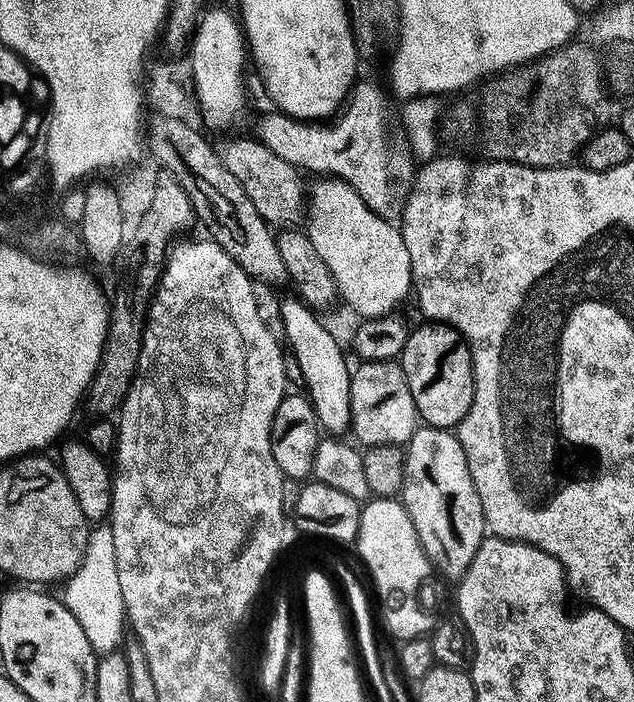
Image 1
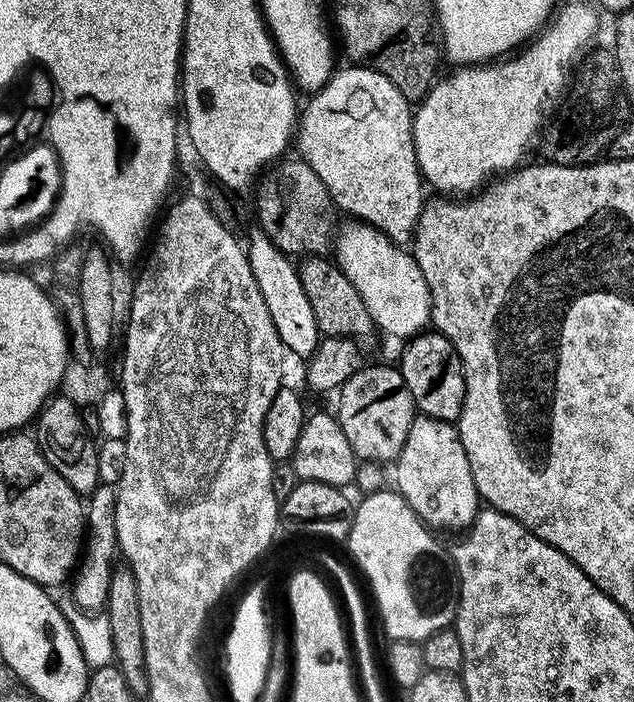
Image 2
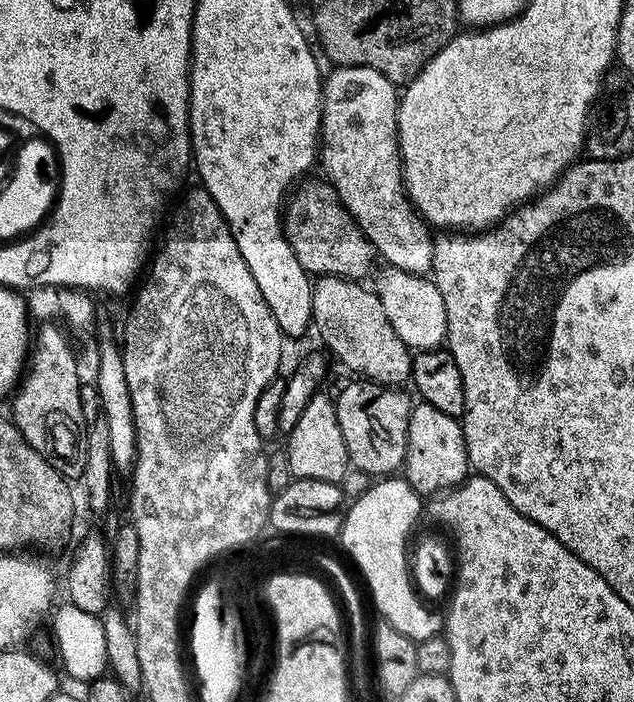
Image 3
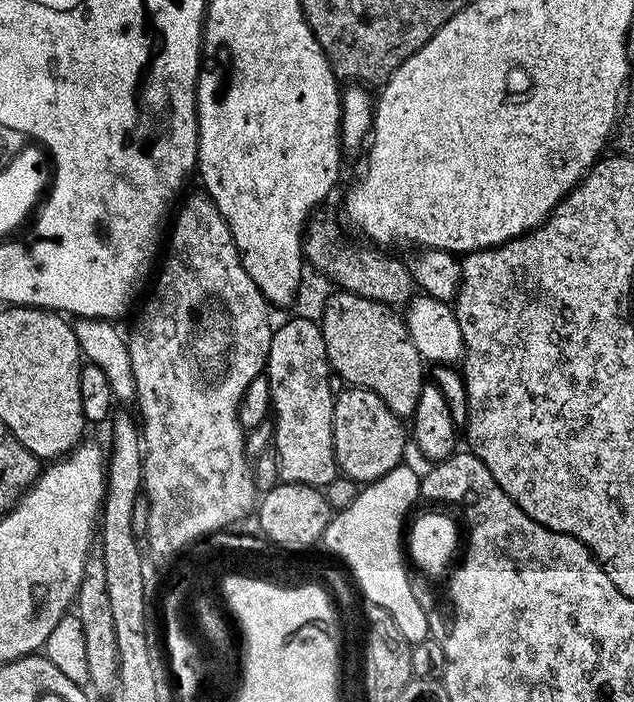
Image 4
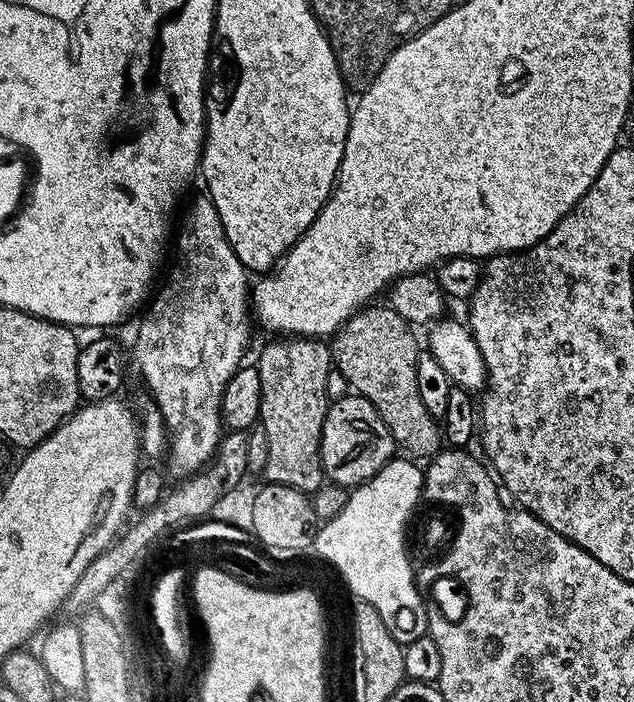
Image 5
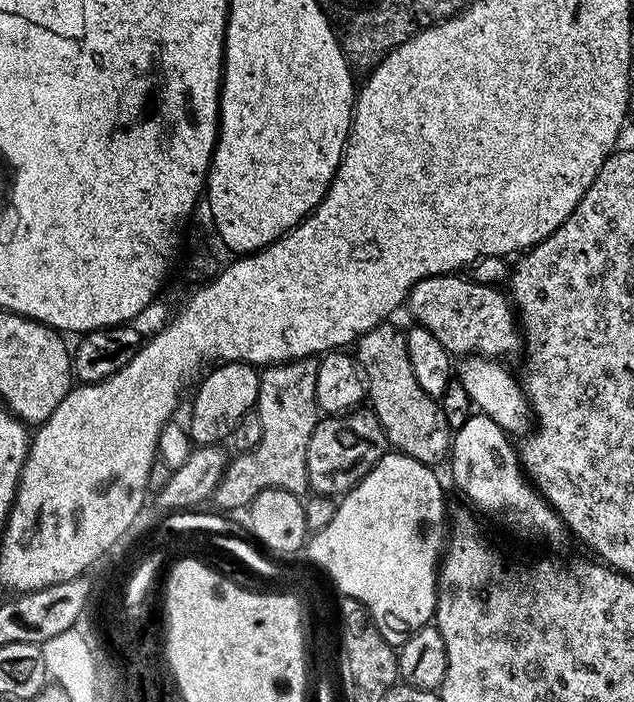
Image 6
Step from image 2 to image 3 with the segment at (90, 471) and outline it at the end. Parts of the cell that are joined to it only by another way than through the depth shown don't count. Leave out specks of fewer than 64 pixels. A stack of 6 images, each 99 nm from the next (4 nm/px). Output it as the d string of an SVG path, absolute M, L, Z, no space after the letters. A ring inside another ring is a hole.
M44 324L37 332L35 329L26 371L10 400L10 419L25 436L29 446L54 470L65 478L80 478L86 470L87 456L86 423L79 401L82 377L76 365L76 356L72 353L72 344L64 337L65 329L59 326Z

